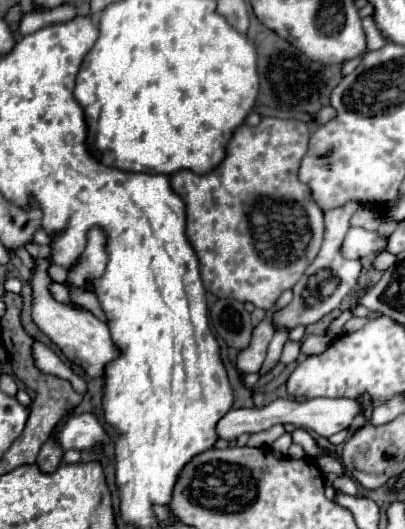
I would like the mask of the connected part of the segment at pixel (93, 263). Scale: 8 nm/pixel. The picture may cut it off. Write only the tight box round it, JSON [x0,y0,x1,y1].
[68,229,108,289]

